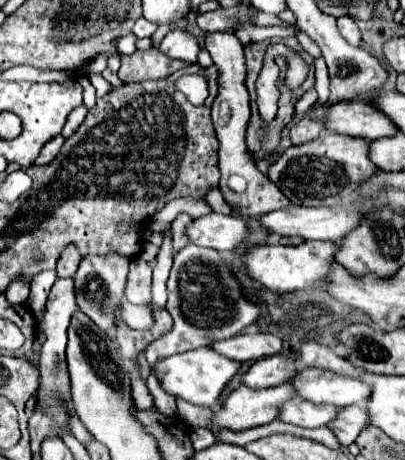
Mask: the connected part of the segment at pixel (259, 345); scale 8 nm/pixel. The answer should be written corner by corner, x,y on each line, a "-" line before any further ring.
237,334
233,338
215,340
211,348
231,360
245,362
245,360
259,360
271,354
281,352
281,340
273,334

